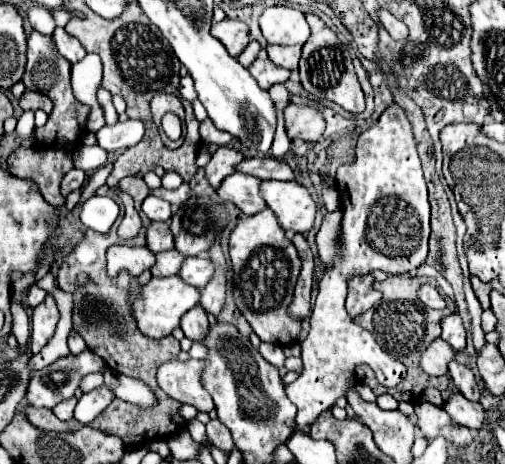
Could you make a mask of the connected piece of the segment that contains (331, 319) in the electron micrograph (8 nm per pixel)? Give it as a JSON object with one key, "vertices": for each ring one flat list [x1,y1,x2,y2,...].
{"vertices":[[392,103,380,115,378,123,358,137,356,159,338,167,336,185,342,201,340,255,334,257,332,267,324,271,324,279,318,283,318,297,310,317,310,333,300,343,304,369,294,383,286,385,288,399,298,407,296,427,300,431,310,427,320,413,328,411,338,397,344,397,348,379,354,375,356,365,370,365,378,383,384,387,396,387,406,375,406,367,396,357,382,351,370,331,354,325,344,307,346,285,354,275,370,273,374,269,390,275,408,273,420,267,428,255,428,189,416,141,412,137,412,127,402,107]]}

